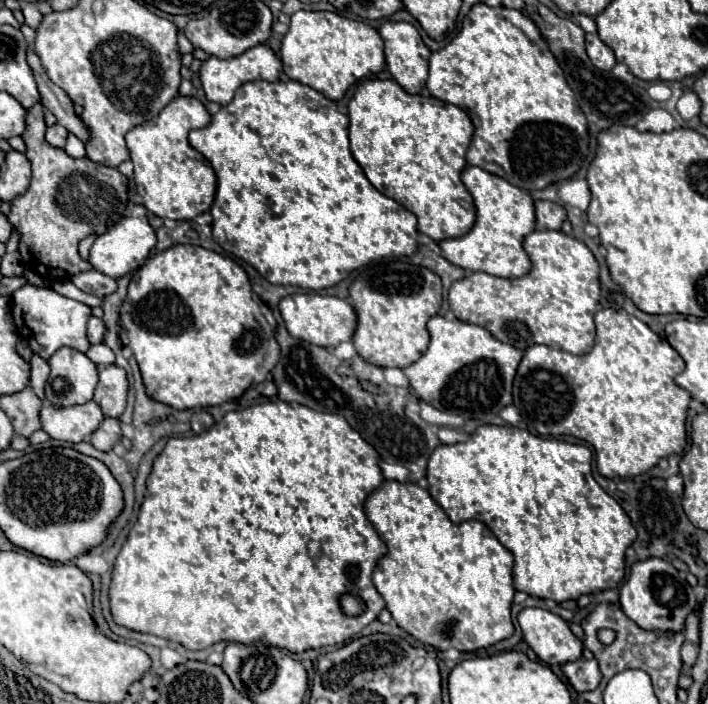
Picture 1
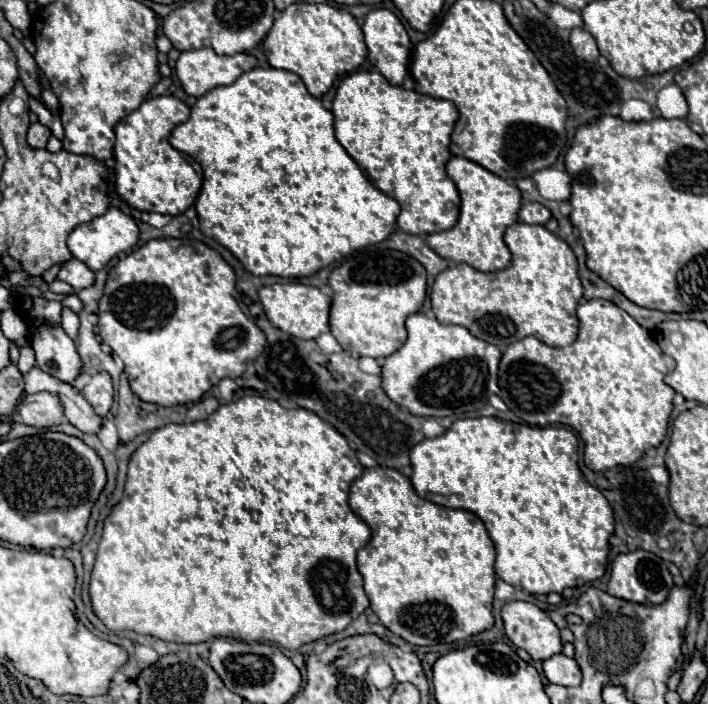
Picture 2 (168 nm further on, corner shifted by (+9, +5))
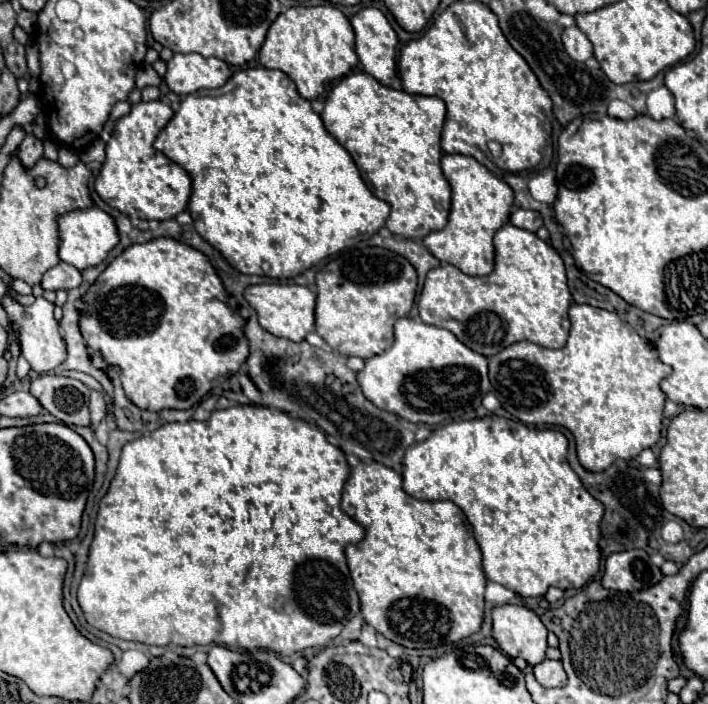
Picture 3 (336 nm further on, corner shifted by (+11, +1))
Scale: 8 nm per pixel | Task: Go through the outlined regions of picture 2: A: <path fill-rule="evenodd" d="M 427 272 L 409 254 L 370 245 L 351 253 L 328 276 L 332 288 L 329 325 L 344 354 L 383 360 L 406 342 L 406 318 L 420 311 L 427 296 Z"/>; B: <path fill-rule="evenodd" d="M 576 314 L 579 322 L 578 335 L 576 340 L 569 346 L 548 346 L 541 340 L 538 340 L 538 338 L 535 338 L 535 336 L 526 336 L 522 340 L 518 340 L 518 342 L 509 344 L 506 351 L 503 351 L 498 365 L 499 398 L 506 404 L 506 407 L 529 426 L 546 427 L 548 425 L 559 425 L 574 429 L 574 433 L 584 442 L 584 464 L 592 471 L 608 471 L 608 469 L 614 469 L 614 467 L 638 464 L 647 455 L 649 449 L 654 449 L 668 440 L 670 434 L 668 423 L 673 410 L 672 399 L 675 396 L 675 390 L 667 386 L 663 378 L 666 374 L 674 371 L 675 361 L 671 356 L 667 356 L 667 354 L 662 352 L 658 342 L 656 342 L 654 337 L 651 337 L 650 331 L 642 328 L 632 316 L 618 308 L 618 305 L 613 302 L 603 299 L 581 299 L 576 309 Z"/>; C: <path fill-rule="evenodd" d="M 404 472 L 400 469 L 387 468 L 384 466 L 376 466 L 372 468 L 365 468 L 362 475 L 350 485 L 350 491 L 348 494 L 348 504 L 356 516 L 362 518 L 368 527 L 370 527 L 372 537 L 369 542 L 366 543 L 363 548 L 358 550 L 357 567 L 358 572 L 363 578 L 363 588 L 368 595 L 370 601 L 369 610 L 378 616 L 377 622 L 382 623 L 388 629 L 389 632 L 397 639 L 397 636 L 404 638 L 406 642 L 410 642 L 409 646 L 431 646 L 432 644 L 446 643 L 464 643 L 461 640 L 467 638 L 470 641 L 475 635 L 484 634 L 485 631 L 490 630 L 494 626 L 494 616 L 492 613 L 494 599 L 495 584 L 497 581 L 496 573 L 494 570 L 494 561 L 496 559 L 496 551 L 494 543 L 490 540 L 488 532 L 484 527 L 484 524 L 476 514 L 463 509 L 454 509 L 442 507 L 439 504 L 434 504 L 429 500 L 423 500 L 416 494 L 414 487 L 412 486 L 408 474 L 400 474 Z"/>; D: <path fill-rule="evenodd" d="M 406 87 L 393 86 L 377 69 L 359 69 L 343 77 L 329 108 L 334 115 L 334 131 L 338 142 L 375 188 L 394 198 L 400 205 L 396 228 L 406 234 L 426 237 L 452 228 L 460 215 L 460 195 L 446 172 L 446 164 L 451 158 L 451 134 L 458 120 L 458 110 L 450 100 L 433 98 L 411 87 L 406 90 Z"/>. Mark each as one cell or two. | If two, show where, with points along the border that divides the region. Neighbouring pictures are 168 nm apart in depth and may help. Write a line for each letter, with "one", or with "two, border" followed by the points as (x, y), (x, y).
A: one
B: one
C: one
D: one

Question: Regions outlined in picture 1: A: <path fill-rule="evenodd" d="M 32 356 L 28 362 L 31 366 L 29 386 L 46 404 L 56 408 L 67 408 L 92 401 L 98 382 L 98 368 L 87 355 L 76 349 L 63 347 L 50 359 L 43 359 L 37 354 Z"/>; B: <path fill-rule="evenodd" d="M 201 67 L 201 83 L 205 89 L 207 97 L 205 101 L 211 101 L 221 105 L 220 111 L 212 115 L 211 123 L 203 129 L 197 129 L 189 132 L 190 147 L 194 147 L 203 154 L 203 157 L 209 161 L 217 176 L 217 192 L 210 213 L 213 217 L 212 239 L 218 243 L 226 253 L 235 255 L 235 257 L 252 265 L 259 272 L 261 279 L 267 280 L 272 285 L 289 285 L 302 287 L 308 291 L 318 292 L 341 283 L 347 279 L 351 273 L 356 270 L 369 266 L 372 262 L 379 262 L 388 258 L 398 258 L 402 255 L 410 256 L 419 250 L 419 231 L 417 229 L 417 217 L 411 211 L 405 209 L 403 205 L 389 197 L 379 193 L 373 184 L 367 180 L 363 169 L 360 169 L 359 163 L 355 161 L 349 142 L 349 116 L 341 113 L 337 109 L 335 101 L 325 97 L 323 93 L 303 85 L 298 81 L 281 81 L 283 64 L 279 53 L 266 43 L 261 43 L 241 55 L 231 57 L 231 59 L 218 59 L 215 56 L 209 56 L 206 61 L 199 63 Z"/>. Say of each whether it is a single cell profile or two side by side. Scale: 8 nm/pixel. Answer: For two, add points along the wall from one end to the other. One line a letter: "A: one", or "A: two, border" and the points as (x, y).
A: two, border (48, 359), (49, 374), (43, 388), (44, 399)
B: two, border (279, 80), (249, 80), (244, 82), (234, 92), (231, 99), (221, 107)

